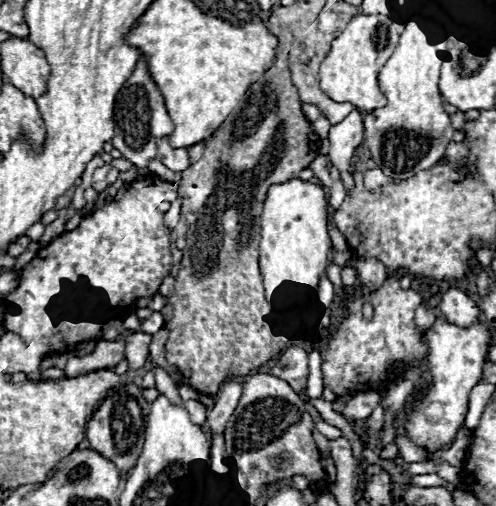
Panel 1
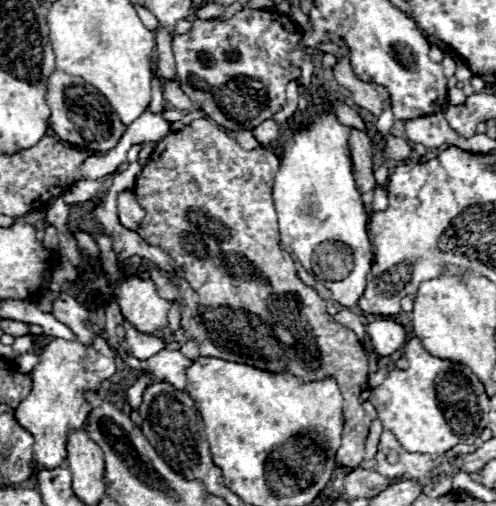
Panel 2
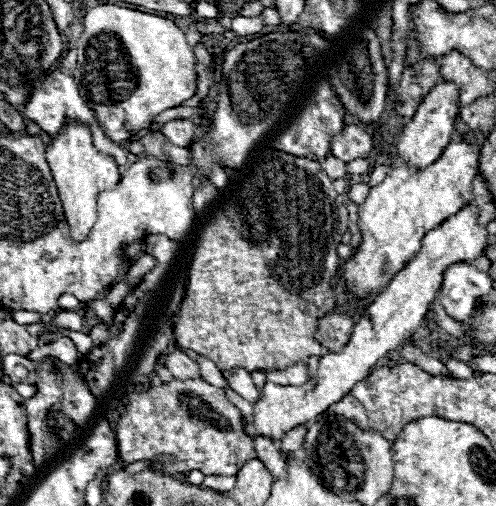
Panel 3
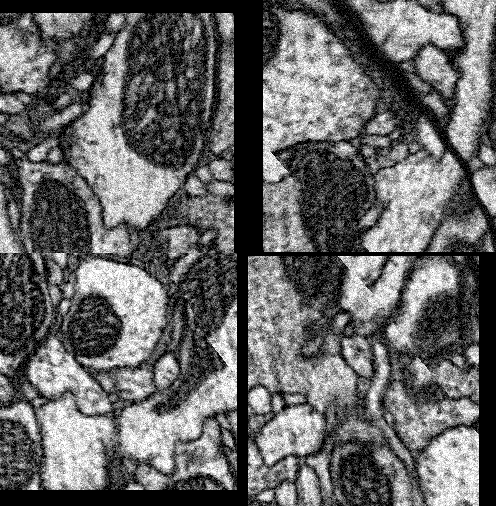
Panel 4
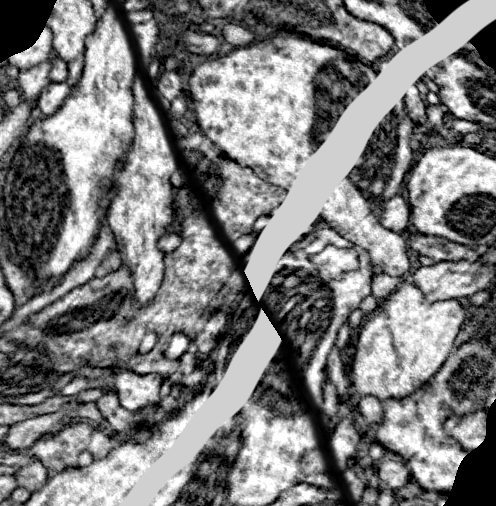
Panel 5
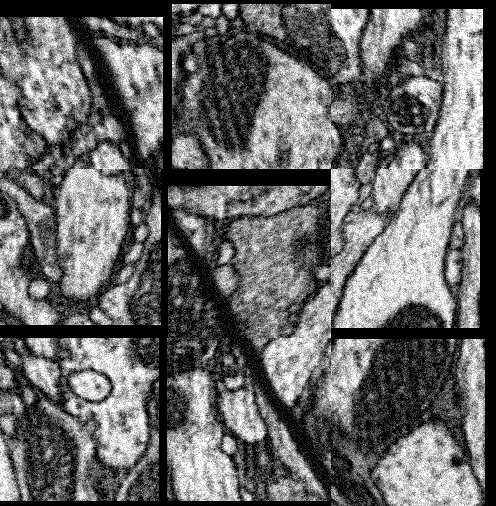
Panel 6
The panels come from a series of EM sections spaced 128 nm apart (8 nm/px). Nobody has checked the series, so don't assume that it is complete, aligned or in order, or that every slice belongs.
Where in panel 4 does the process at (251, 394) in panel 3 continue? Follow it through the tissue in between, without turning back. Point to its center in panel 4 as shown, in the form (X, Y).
(259, 399)

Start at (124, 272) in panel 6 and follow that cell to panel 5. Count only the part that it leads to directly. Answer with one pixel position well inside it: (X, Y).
(329, 400)

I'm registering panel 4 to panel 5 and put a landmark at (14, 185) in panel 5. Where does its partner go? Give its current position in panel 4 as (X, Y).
(458, 334)

